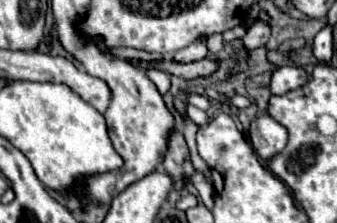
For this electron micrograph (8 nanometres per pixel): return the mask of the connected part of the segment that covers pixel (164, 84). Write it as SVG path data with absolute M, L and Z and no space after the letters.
M152 70L152 72L146 72L146 74L148 74L148 78L156 84L156 88L158 88L158 92L160 92L160 94L166 94L166 92L170 90L170 78L168 78L168 74L166 74L166 72Z

